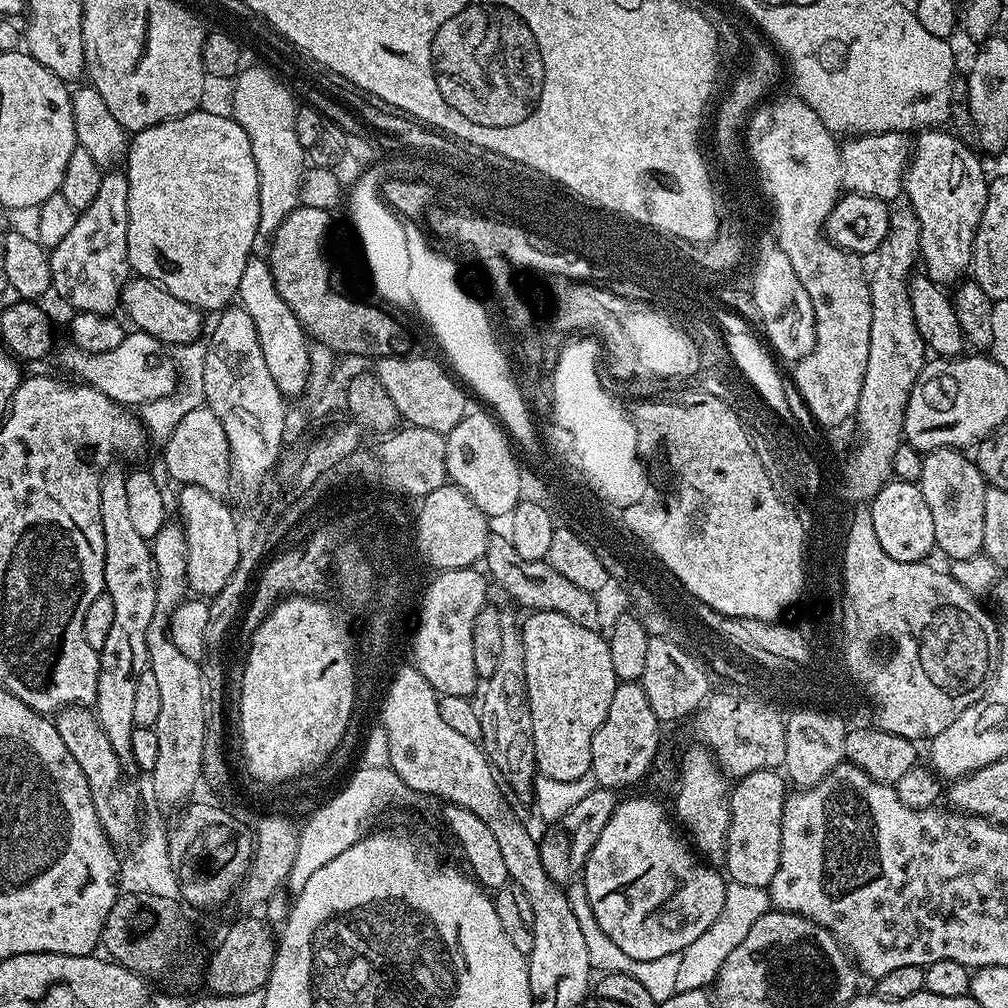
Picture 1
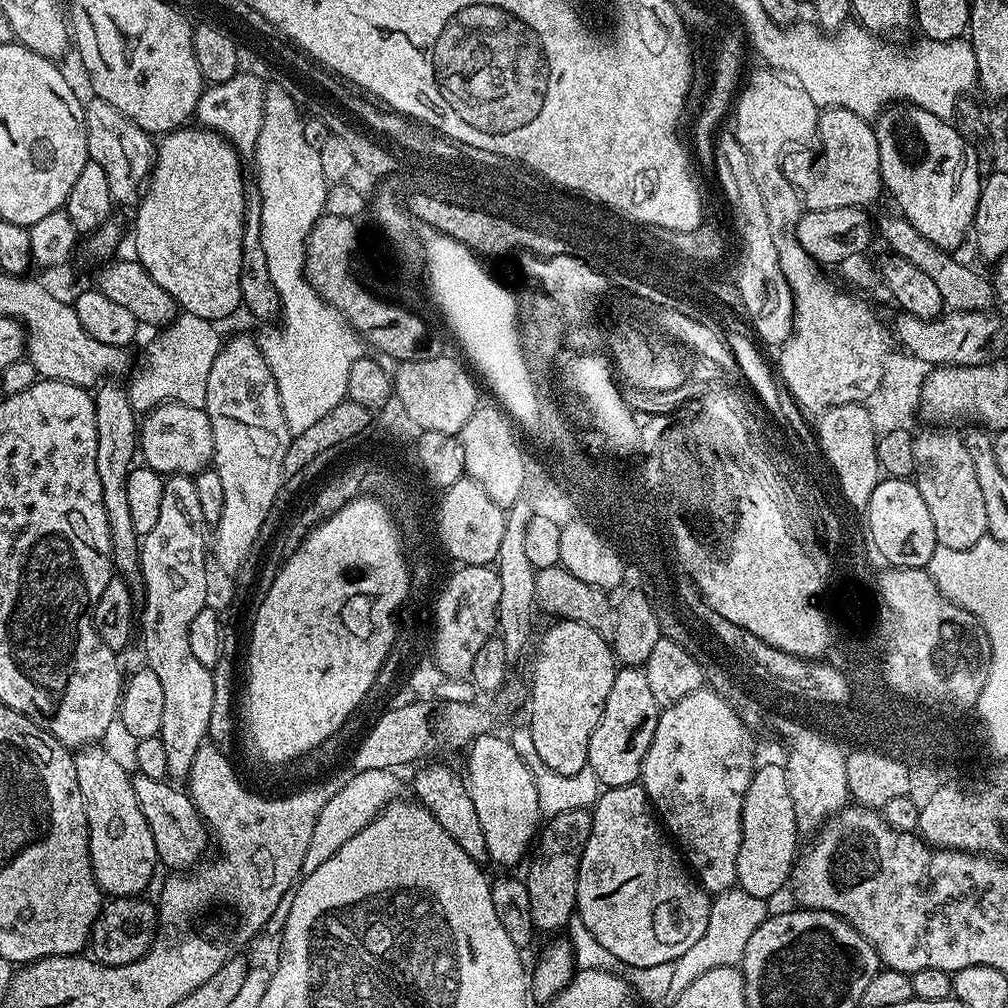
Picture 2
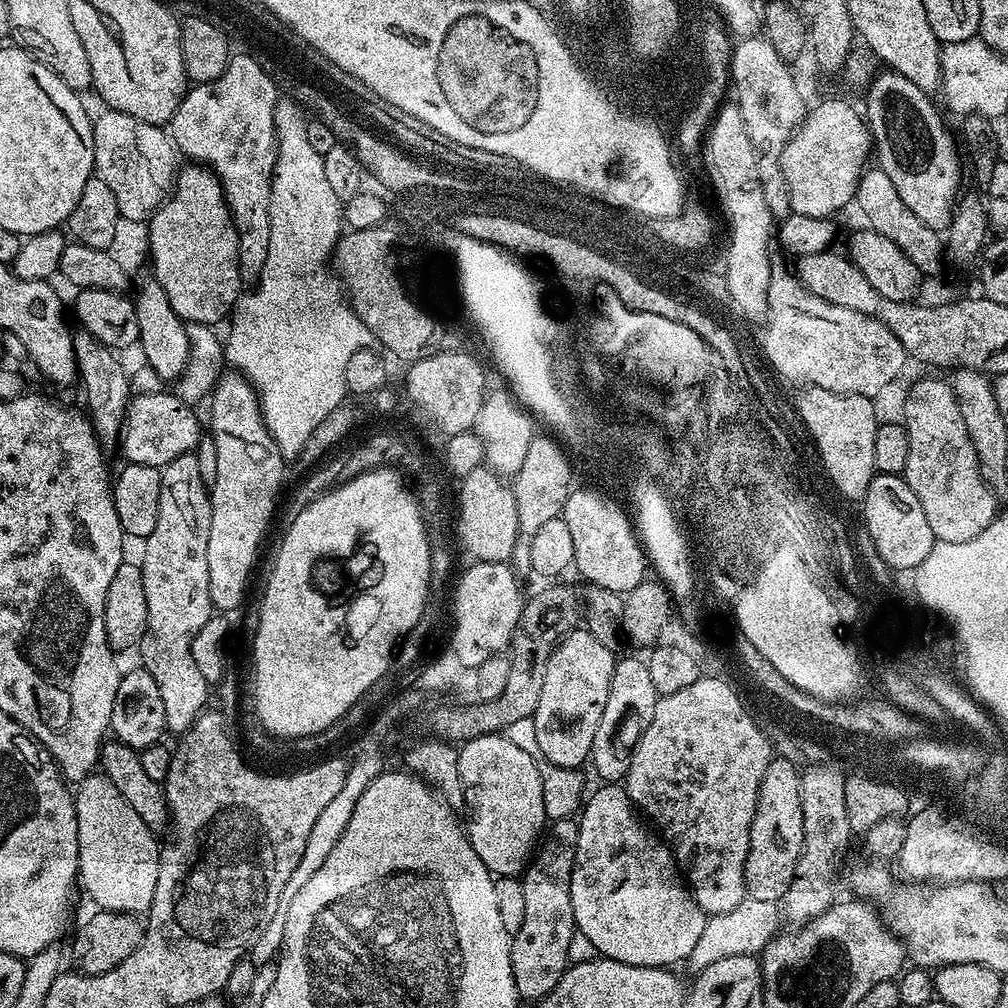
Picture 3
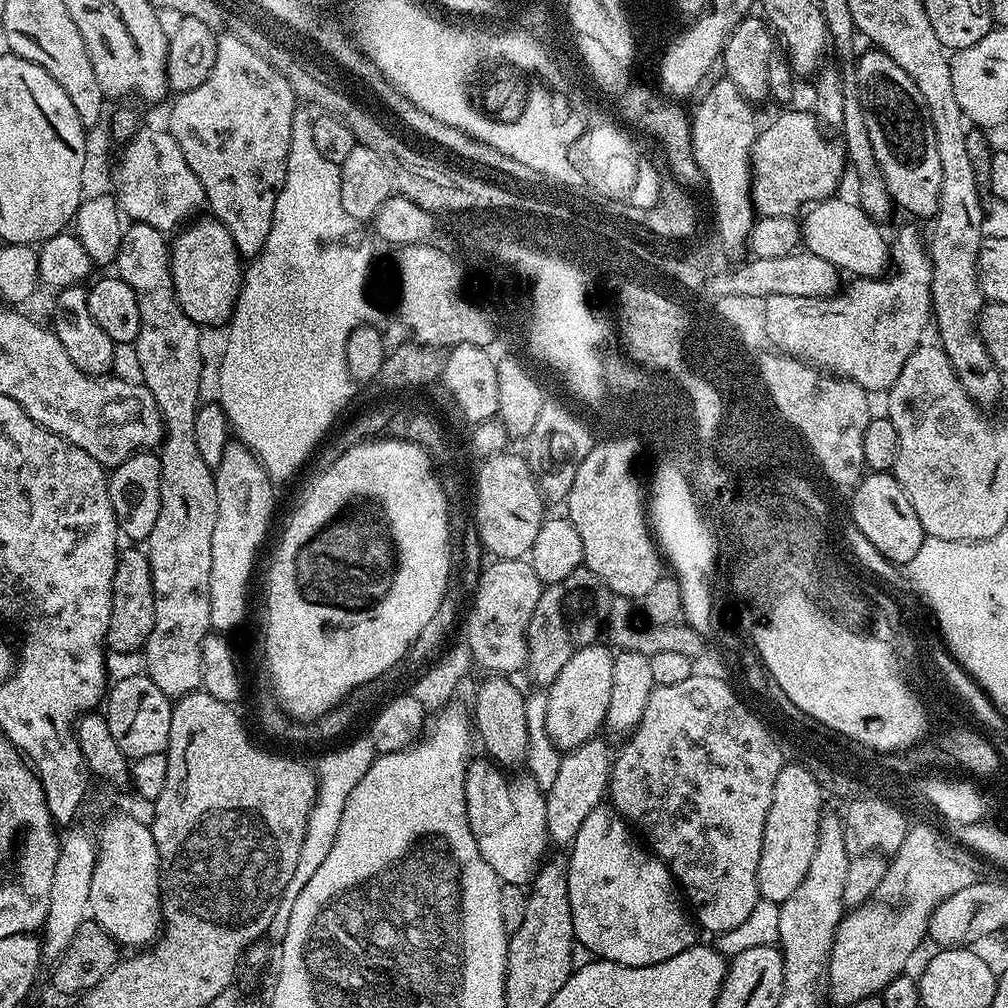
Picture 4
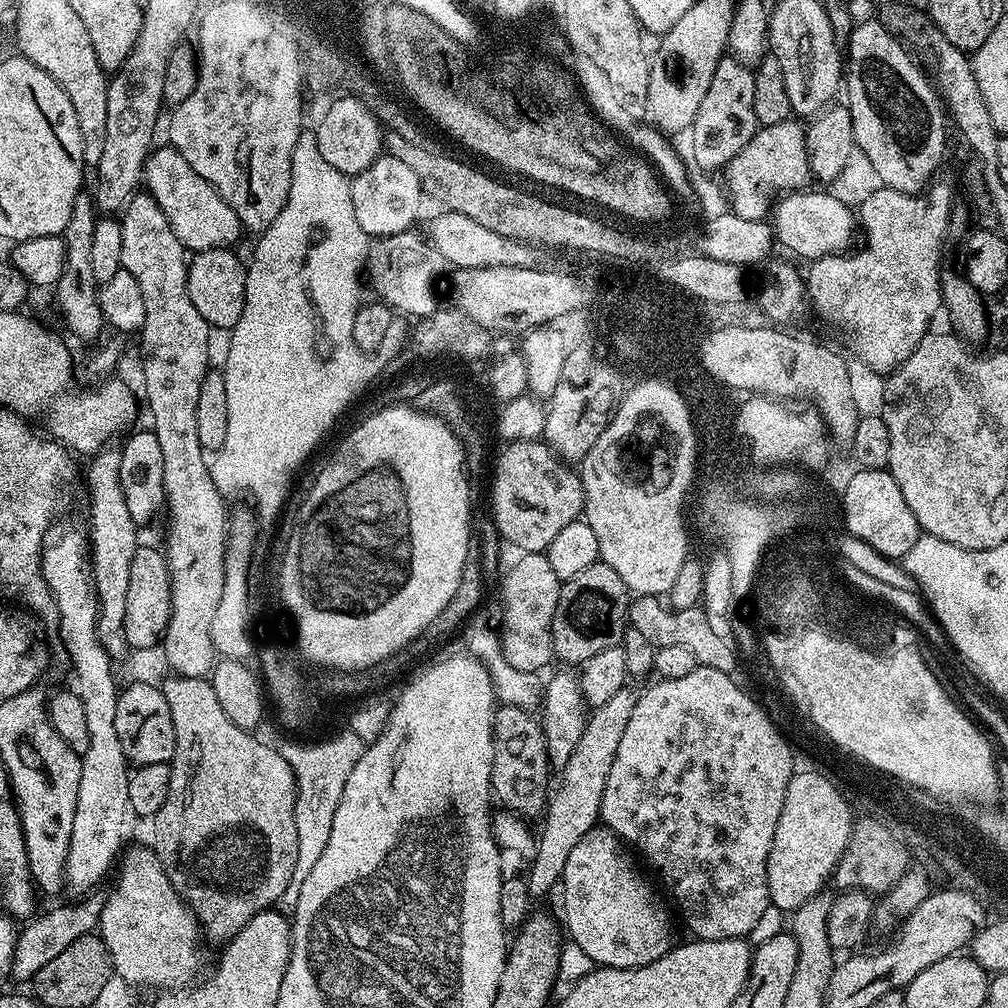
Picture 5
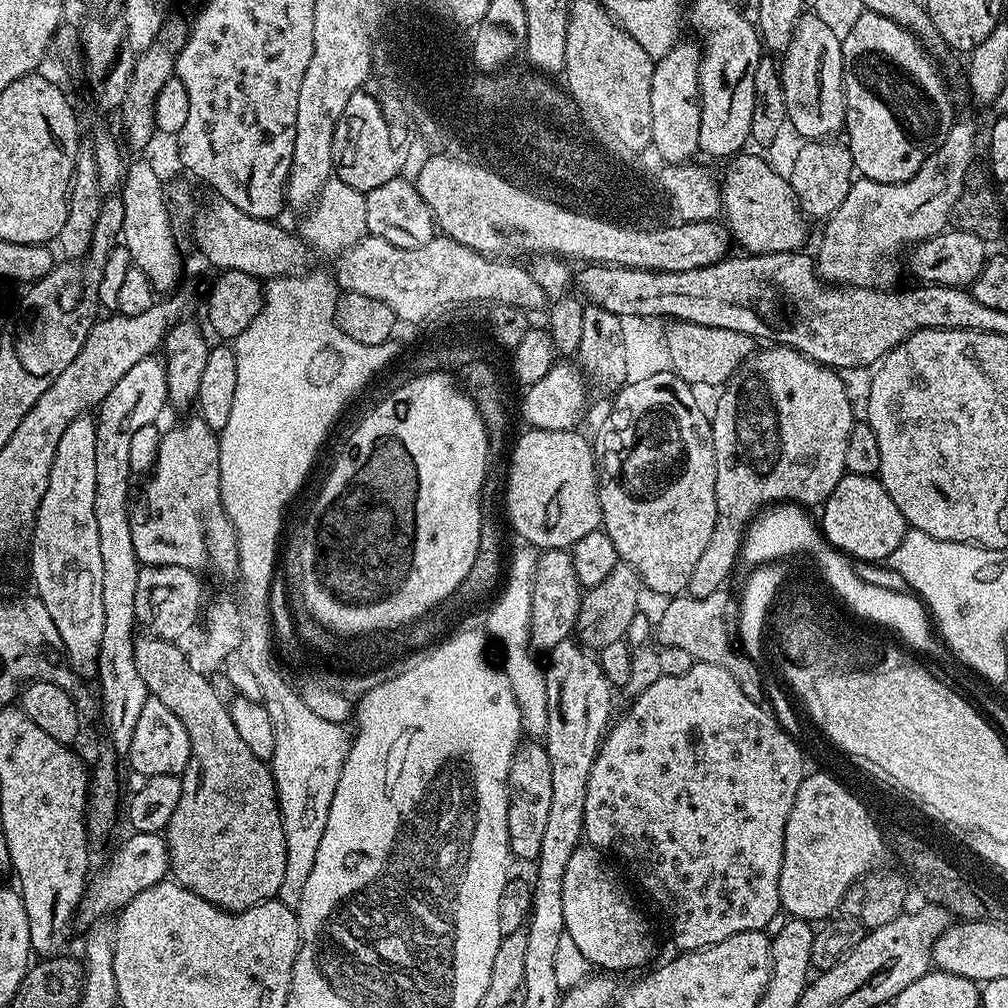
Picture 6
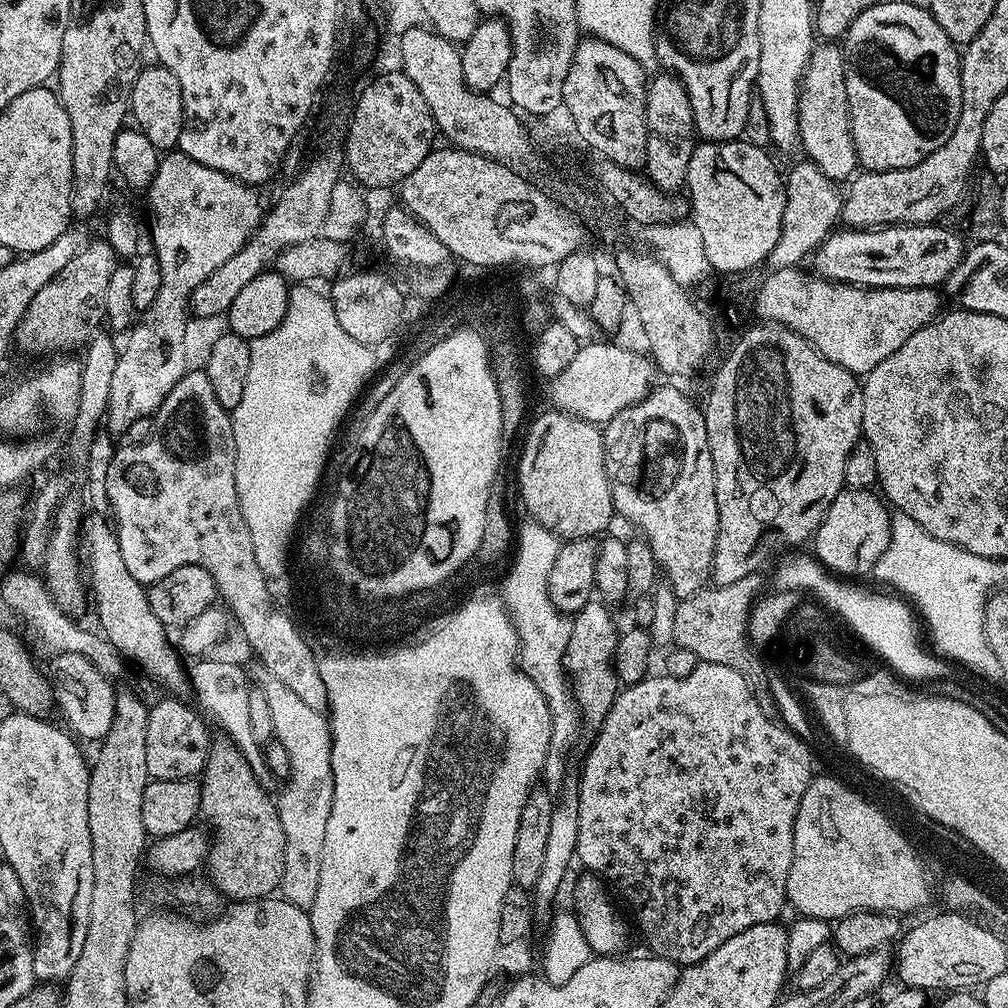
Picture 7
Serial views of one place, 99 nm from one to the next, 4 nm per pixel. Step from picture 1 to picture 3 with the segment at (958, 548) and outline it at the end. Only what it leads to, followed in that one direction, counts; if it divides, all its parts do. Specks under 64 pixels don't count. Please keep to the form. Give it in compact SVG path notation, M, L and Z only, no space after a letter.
M944 379L920 380L916 385L913 386L912 384L907 389L907 400L905 402L902 423L910 438L910 454L906 454L906 466L904 467L902 475L905 482L910 486L910 490L914 490L914 494L918 494L918 502L922 502L922 512L926 514L926 522L930 522L930 530L934 530L937 541L970 542L970 538L978 538L978 534L982 534L982 530L986 530L986 526L990 526L990 522L995 520L998 515L998 507L996 508L998 497L982 478L980 467L978 466L978 458L974 454L974 446L970 442L970 434L966 430L966 422L962 422L960 401L953 394L951 383L947 379Z

